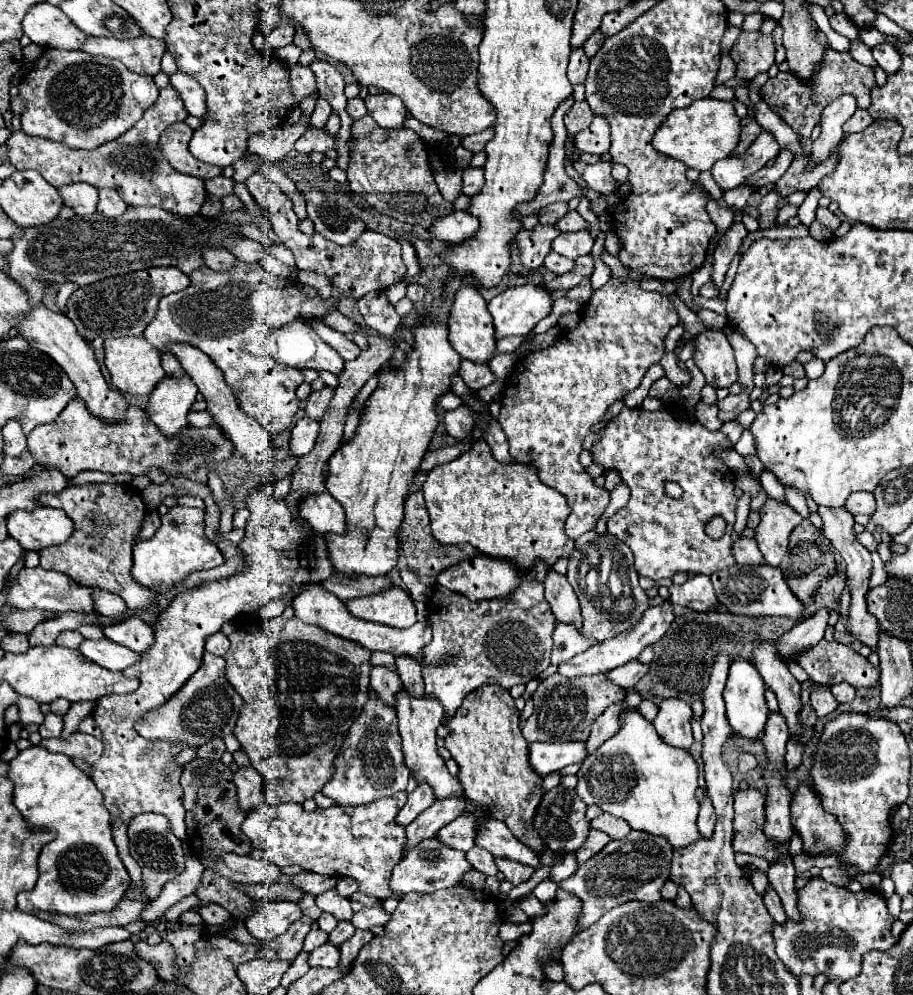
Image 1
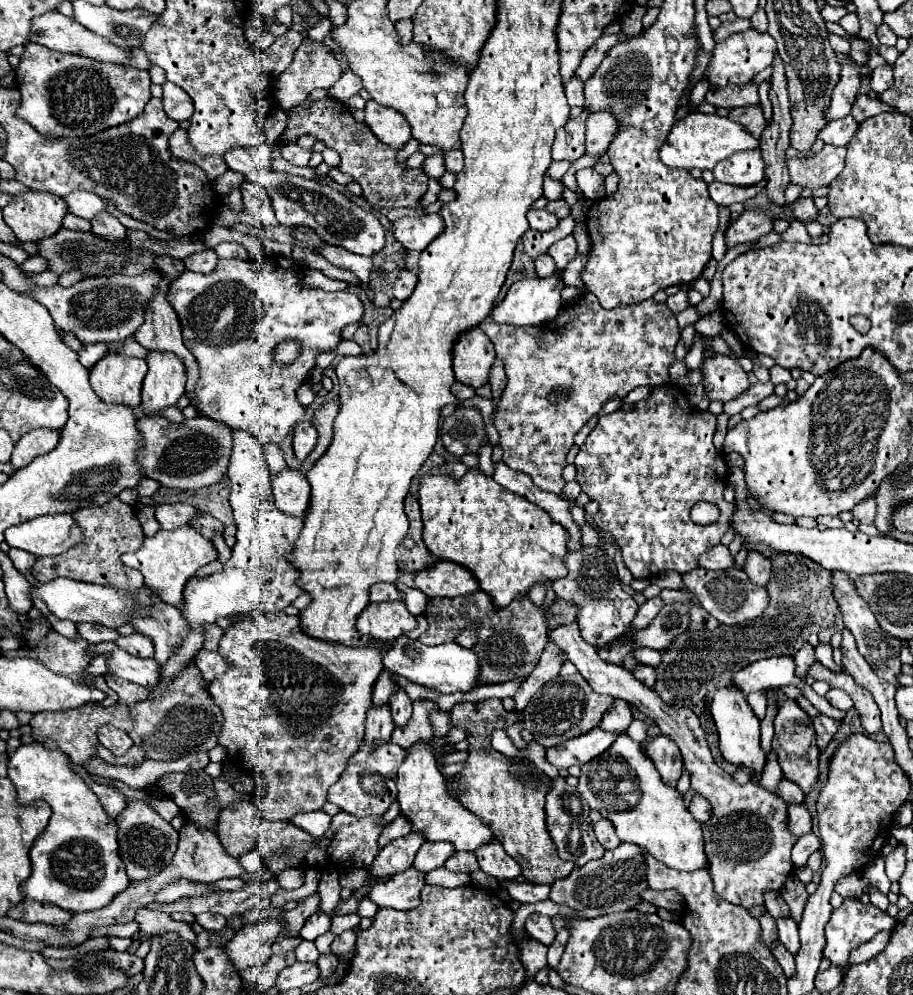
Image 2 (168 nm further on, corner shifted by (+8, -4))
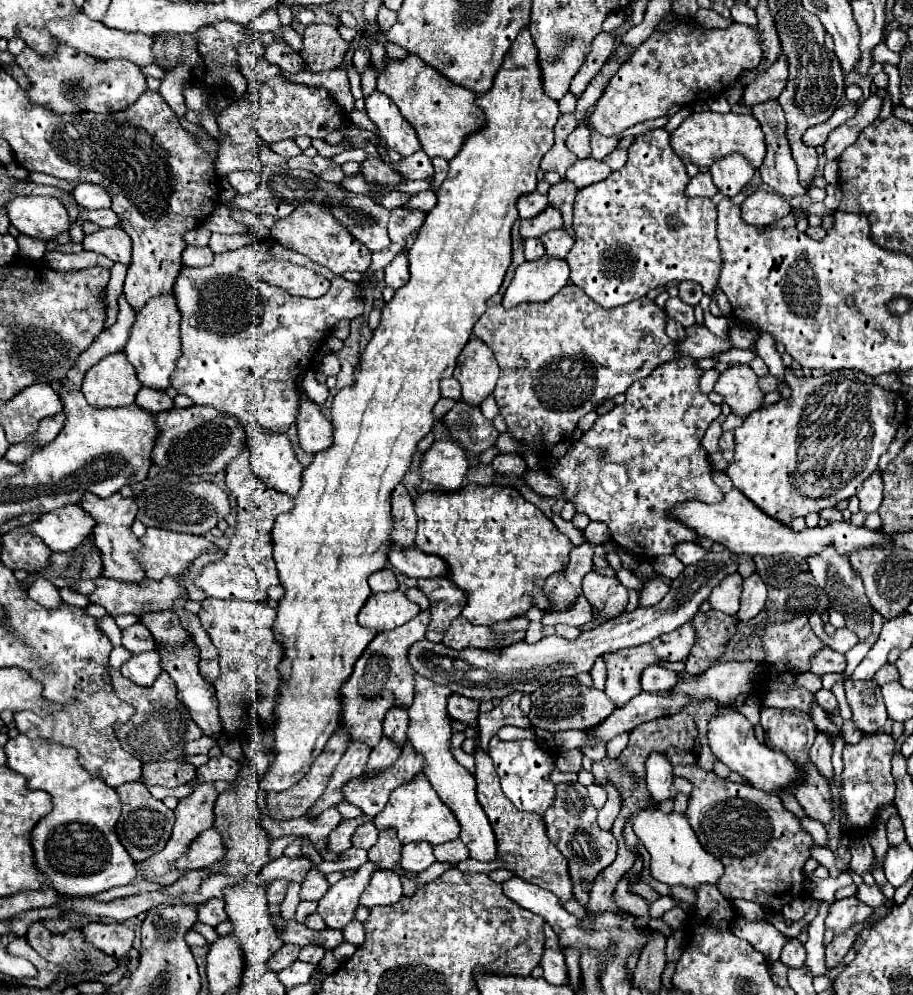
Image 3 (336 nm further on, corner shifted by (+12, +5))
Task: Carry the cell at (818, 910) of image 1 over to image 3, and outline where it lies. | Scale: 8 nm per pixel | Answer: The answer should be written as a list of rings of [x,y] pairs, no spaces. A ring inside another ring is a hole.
[[[842,898],[836,900],[826,916],[826,928],[830,928],[834,934],[842,934],[854,924],[860,924],[872,916],[872,908],[860,902],[858,898]]]

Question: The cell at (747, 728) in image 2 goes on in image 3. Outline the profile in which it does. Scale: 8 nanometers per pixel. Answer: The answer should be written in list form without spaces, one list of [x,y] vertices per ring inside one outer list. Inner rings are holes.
[[[718,706],[718,710],[714,712],[708,724],[708,744],[712,754],[720,762],[724,762],[730,770],[742,774],[754,788],[760,788],[764,792],[778,794],[782,788],[788,788],[790,784],[794,784],[800,776],[794,762],[790,762],[778,750],[772,750],[766,744],[760,744],[756,740],[754,726],[748,722],[744,714],[736,712],[732,706]]]

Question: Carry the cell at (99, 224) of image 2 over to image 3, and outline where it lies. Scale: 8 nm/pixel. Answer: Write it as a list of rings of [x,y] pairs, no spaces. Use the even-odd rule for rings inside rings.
[[[120,226],[100,228],[92,234],[86,234],[82,246],[84,250],[92,250],[92,252],[108,256],[112,262],[130,264],[130,248],[132,248],[130,236],[122,232]]]

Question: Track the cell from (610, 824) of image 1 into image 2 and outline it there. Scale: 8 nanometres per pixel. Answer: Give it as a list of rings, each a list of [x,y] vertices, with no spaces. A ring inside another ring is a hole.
[[[602,819],[594,825],[594,833],[598,837],[598,841],[604,845],[604,849],[616,849],[620,845],[620,839],[614,831],[614,825],[608,819]]]

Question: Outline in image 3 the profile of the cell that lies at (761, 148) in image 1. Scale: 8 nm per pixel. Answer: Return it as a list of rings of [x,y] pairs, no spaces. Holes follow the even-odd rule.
[[[730,154],[716,160],[716,164],[712,164],[710,168],[710,174],[718,190],[732,198],[754,178],[756,168],[748,160],[744,160],[742,154]]]

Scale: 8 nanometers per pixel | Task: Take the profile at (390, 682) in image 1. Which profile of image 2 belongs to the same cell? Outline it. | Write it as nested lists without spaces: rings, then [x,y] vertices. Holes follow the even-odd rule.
[[[388,705],[384,707],[370,707],[366,717],[366,743],[386,743],[394,731],[394,721],[390,715]]]

